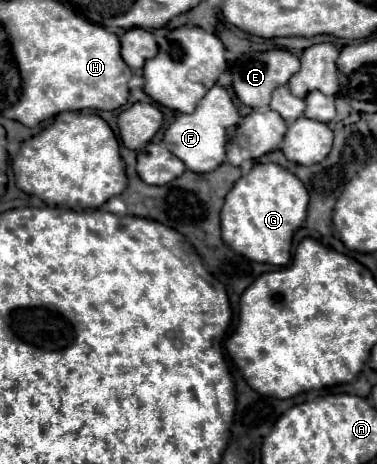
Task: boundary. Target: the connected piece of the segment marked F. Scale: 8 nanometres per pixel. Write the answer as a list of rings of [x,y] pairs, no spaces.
[[[214,85],[196,105],[194,113],[180,115],[166,131],[164,145],[178,159],[184,161],[186,169],[194,173],[212,173],[226,161],[226,131],[236,127],[240,121],[240,113],[234,107],[228,91],[220,85]]]

